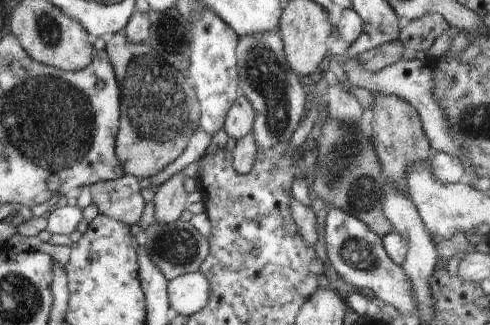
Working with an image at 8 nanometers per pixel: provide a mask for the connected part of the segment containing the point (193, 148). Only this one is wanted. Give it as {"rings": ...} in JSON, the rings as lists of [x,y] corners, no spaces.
{"rings":[[[199,127],[195,133],[190,136],[190,140],[188,141],[187,147],[183,150],[183,153],[151,178],[149,189],[152,189],[155,193],[162,183],[171,179],[177,172],[185,169],[189,163],[193,163],[196,159],[205,156],[205,151],[207,151],[207,147],[209,147],[211,138],[205,130]]]}

